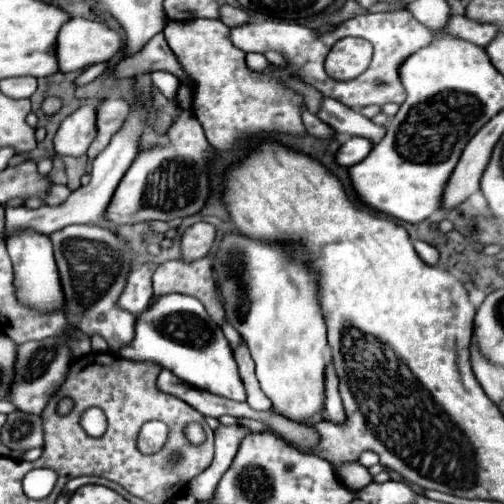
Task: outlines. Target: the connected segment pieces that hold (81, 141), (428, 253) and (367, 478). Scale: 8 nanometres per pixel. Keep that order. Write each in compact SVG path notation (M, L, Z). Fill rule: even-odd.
M93 100L81 108L77 108L71 116L67 116L55 138L55 152L63 156L83 156L93 142L93 136L97 136L97 104L99 100Z
M421 240L413 242L413 246L415 246L419 258L421 258L425 264L429 264L429 266L435 266L435 264L437 264L437 260L439 260L439 252L437 252L437 248L433 248L431 244L421 242Z
M345 462L345 468L335 468L335 474L341 478L341 482L347 488L353 488L353 490L367 486L373 480L373 476L367 472L367 468L361 466L359 462Z

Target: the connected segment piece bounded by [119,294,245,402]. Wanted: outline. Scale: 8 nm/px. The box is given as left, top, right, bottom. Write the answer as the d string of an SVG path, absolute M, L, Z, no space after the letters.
M169 294L157 298L151 308L139 314L135 338L127 348L121 348L119 356L129 360L153 360L195 388L235 402L245 402L245 388L239 378L229 342L219 326L211 320L203 304L191 296Z

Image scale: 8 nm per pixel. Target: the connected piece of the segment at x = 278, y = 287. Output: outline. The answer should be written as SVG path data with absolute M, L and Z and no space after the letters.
M227 234L221 240L219 250L215 252L213 274L225 296L227 318L247 342L257 368L257 380L273 408L299 424L319 414L325 406L325 366L330 362L331 354L317 300L317 276L291 260L279 244L257 242L241 234Z

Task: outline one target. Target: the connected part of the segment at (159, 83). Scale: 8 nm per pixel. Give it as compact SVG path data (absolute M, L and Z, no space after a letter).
M155 71L151 74L153 85L158 88L161 93L169 100L175 102L177 98L177 88L179 88L179 80L177 76L166 71Z

